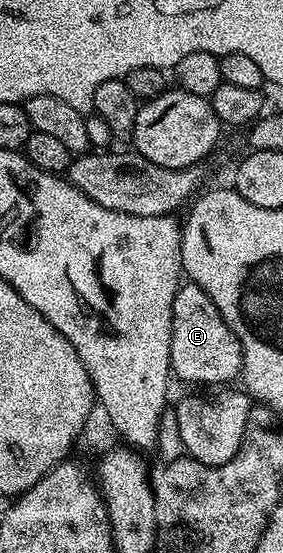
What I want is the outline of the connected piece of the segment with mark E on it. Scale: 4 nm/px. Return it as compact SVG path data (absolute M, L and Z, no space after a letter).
M179 284L172 303L170 336L170 371L190 387L222 387L239 380L242 371L240 339L232 331L212 299L199 285Z

